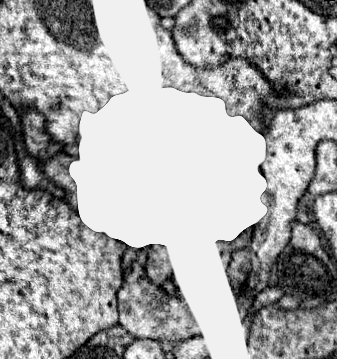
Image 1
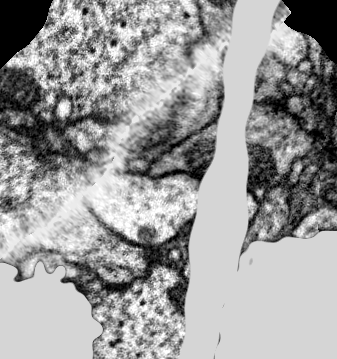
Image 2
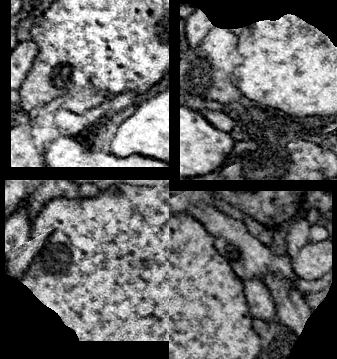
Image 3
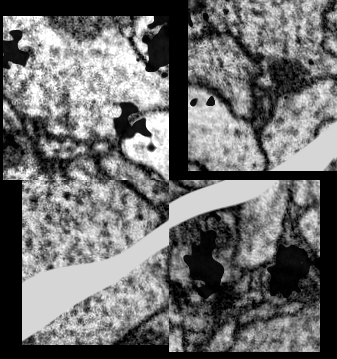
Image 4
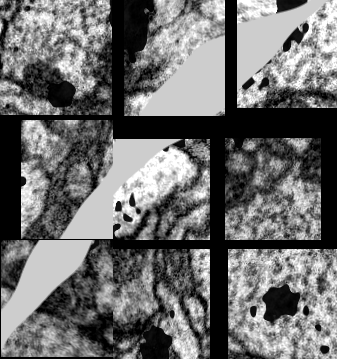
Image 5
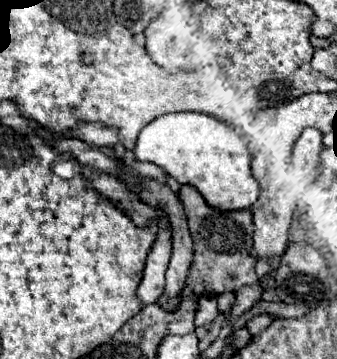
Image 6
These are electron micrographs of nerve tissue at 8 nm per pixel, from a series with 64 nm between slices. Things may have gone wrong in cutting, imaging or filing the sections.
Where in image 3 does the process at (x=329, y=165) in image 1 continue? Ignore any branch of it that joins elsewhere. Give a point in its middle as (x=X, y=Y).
(x=208, y=72)

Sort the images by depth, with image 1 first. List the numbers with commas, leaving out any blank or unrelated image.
1, 4, 6, 2, 5, 3

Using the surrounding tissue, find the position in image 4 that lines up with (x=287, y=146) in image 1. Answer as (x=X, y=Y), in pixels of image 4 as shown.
(x=293, y=130)

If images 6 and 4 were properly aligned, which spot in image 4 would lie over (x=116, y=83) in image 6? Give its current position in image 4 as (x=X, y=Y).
(x=102, y=77)

